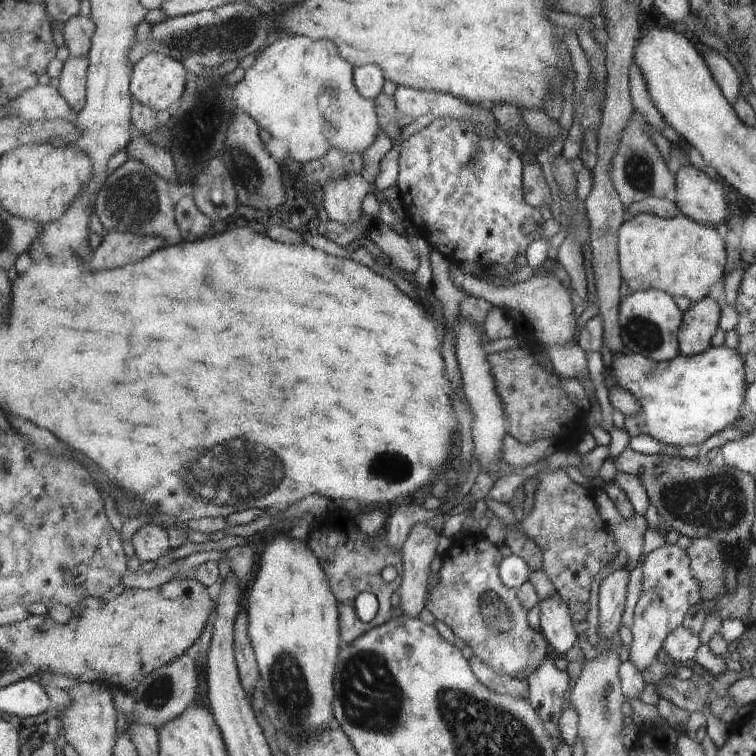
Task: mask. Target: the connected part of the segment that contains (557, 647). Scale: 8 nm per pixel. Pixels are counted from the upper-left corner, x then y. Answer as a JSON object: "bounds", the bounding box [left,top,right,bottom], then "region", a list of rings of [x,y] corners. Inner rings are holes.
{"bounds":[537,596,578,656],"region":[[[554,596],[539,600],[537,605],[540,608],[539,629],[549,639],[556,656],[564,656],[578,642],[578,634],[574,631],[576,624],[573,622],[569,607],[564,601],[556,600]]]}

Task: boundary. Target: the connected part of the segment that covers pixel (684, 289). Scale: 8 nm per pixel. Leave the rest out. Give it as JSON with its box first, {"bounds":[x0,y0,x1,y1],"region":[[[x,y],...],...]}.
{"bounds":[618,211,726,302],"region":[[[681,211],[672,218],[648,213],[633,217],[627,222],[623,221],[618,230],[618,258],[624,284],[629,286],[632,292],[648,289],[662,290],[672,296],[684,296],[692,302],[701,301],[704,296],[708,296],[708,290],[724,276],[724,266],[726,266],[726,248],[716,228],[694,222],[694,219],[682,214]]]}

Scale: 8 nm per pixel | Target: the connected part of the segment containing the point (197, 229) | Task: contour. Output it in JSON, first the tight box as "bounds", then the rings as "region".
{"bounds":[175,193,213,242],"region":[[[190,193],[175,204],[175,215],[180,236],[188,242],[194,242],[206,236],[213,224],[208,216],[200,212]]]}

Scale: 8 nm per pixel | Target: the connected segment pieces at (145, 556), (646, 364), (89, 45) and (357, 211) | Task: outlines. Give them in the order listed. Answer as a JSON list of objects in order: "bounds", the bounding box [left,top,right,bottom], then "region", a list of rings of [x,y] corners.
[{"bounds":[132,523,170,566],"region":[[[157,523],[143,525],[132,538],[136,553],[144,566],[152,566],[170,550],[170,534]]]},{"bounds":[604,344,748,447],"region":[[[712,344],[700,354],[682,354],[674,360],[660,362],[629,351],[616,352],[606,369],[604,381],[608,392],[612,384],[618,384],[640,404],[640,412],[624,422],[630,437],[648,435],[660,443],[680,447],[701,445],[716,432],[736,424],[744,410],[748,388],[742,355],[729,346],[714,347]]]},{"bounds":[64,14,97,57],"region":[[[78,14],[64,23],[65,44],[72,57],[90,57],[93,49],[93,38],[97,33],[97,22],[93,17]]]},{"bounds":[322,174,371,224],"region":[[[346,174],[346,178],[336,178],[334,182],[324,186],[322,192],[324,208],[328,216],[337,223],[348,224],[348,222],[354,222],[354,224],[360,224],[367,220],[362,218],[362,200],[371,190],[371,184],[363,177],[358,176],[358,174]]]}]

